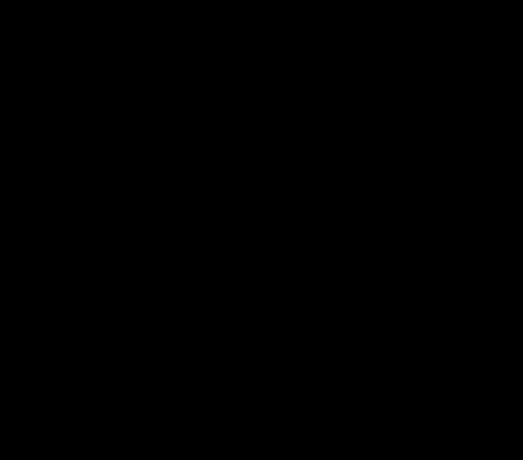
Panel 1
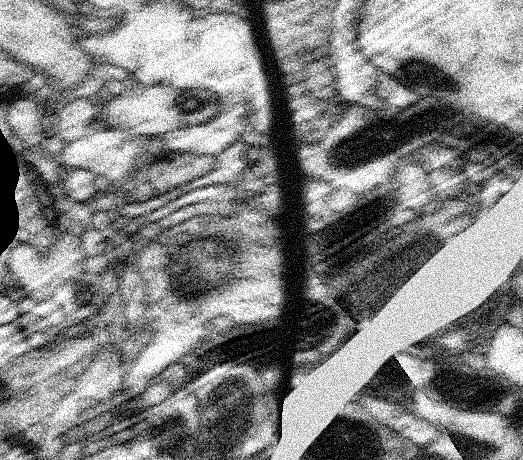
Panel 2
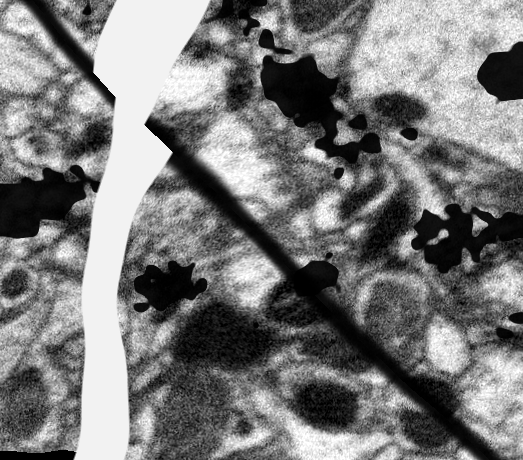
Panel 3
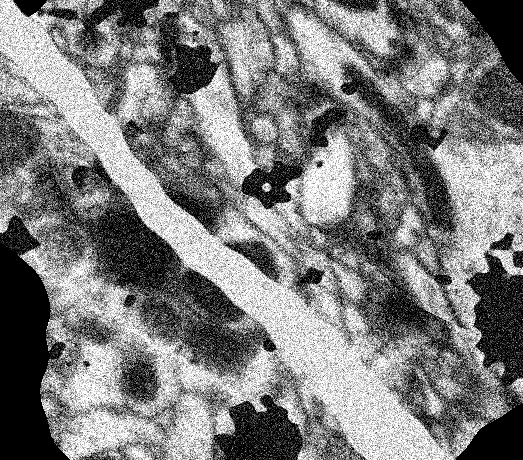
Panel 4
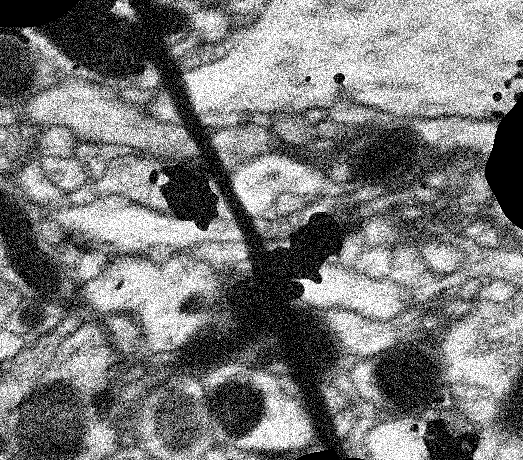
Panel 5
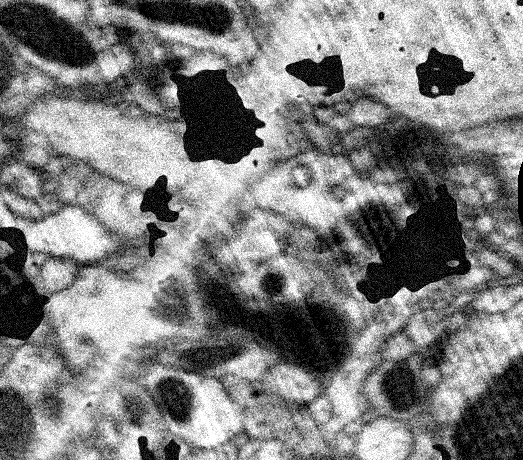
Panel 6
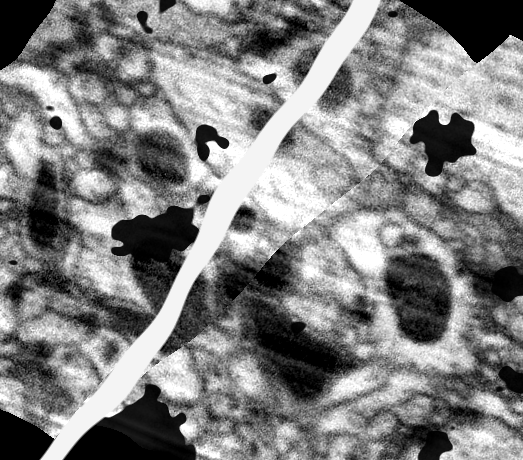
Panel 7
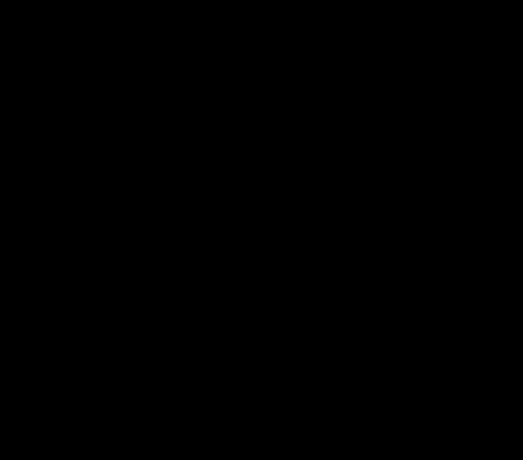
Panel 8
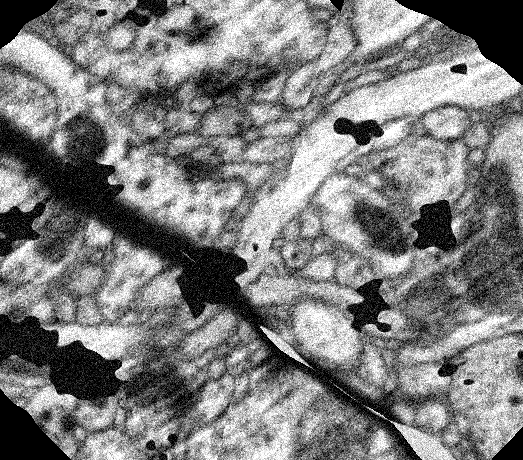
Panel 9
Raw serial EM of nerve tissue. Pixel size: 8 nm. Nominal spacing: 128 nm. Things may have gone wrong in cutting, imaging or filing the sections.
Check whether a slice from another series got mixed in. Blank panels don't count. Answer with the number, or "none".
9

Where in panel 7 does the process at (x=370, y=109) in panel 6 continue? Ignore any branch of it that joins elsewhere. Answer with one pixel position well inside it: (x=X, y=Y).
(x=475, y=198)

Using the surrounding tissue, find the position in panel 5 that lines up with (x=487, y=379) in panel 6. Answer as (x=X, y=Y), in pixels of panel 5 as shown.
(x=498, y=365)

